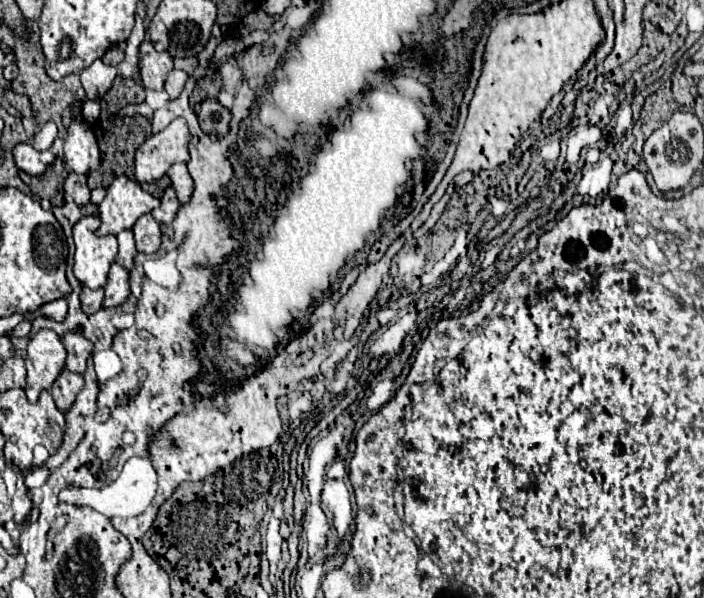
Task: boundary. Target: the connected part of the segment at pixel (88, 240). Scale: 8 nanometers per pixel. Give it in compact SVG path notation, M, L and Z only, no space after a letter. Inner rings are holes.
M90 214L82 216L74 228L74 276L88 288L100 288L106 284L106 274L110 264L114 262L118 244L116 236L96 236L96 228L100 226L100 218Z

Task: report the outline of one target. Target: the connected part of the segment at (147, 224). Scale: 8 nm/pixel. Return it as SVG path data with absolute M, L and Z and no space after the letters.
M142 214L132 230L136 236L138 252L152 254L160 248L160 224L152 218L152 214Z

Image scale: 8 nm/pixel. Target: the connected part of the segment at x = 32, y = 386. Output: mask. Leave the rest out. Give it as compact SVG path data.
M40 330L36 332L26 346L26 370L28 370L28 382L26 382L26 396L28 402L36 402L42 390L48 390L52 382L58 378L58 374L64 368L66 350L52 330Z

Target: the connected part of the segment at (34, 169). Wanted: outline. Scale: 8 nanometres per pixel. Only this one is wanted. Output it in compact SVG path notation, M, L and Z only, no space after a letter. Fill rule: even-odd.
M16 144L16 148L14 148L14 162L16 162L16 166L20 168L20 170L24 170L26 174L34 174L34 176L38 176L38 174L42 174L44 170L46 170L46 166L40 162L40 154L38 154L38 150L34 150L32 148L32 144Z

